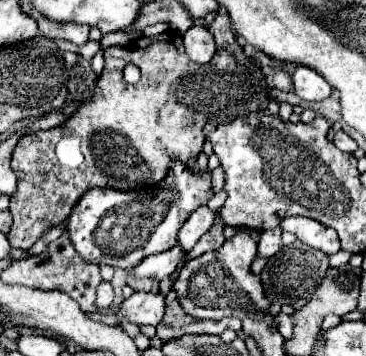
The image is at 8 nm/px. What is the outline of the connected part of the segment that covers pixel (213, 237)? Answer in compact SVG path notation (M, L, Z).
M217 219L215 221L215 225L211 227L211 231L207 231L199 241L197 241L197 245L189 251L189 257L199 257L199 255L203 255L205 251L215 251L215 249L219 249L221 245L223 245L223 223Z

